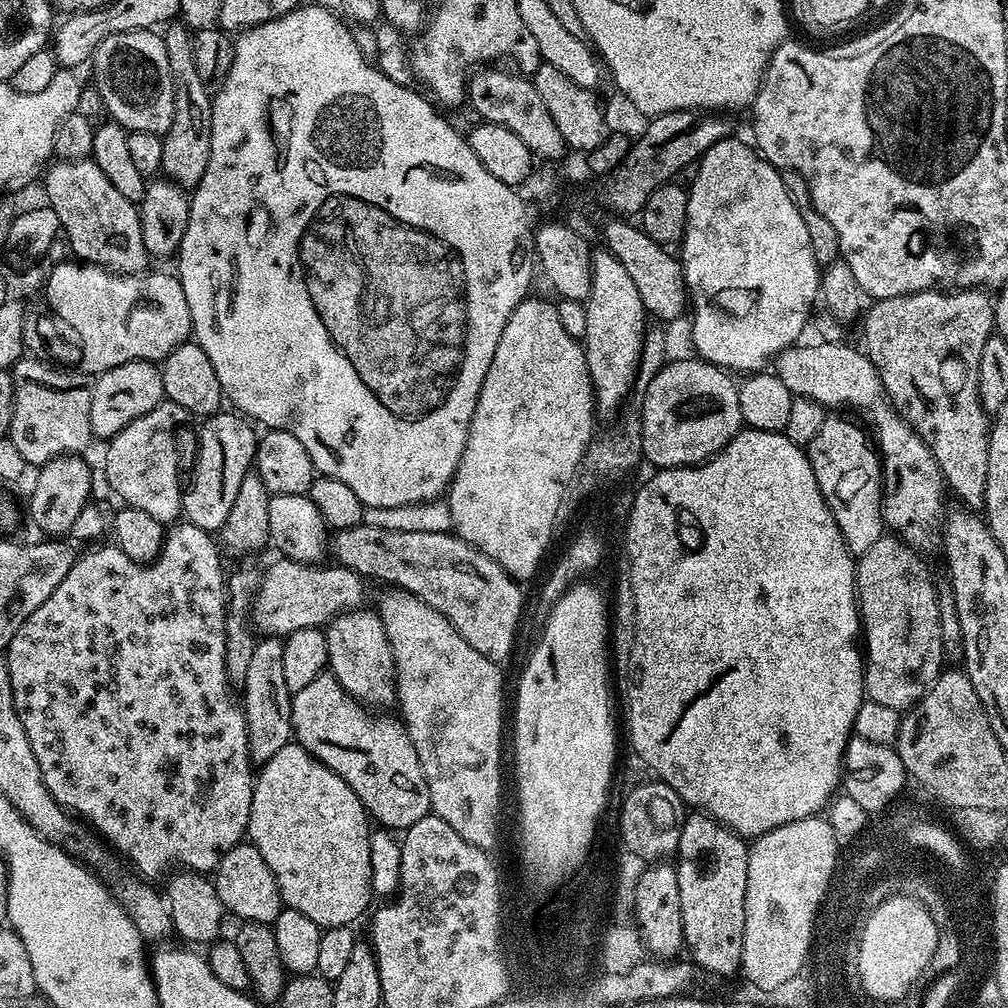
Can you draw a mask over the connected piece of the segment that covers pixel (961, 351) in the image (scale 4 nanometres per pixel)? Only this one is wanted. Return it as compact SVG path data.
M961 288L959 290L933 290L930 292L911 292L909 296L895 296L885 300L875 301L863 313L862 323L864 322L864 344L863 351L870 358L870 362L878 370L882 378L882 386L886 390L888 399L896 407L900 417L912 427L913 432L917 432L930 446L934 458L944 475L944 483L961 500L963 507L968 510L983 509L986 502L986 470L988 469L988 434L990 431L990 416L985 412L980 395L978 394L978 366L982 359L982 349L986 346L986 338L994 335L994 300L987 291L980 288Z

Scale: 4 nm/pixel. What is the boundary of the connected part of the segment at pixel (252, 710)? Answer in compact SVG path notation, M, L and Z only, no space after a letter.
M278 636L257 639L250 666L246 666L246 678L242 685L242 707L248 727L248 745L253 765L263 766L282 746L293 743L292 693L282 674L282 650L284 642Z

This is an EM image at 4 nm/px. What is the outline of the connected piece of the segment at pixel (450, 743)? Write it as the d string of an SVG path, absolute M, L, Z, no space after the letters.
M389 587L385 592L388 593L380 600L378 615L396 663L396 704L426 776L433 815L450 823L466 842L491 851L498 834L504 773L500 756L500 730L506 711L501 665L478 654L478 650L474 650L474 646L470 646L470 642L458 634L456 627L441 612L426 606L426 602L414 594L394 587Z

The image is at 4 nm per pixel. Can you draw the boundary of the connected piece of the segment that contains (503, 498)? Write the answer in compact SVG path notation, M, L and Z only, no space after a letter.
M526 298L510 314L506 326L502 330L502 338L498 338L498 350L494 350L494 362L490 362L490 370L486 370L486 378L482 382L482 390L478 394L478 402L474 406L474 416L470 418L470 428L466 434L466 442L462 450L462 458L458 462L452 482L448 485L446 503L450 510L450 518L455 535L477 548L486 558L494 558L498 566L508 571L509 576L517 581L525 582L536 572L548 543L552 540L552 527L560 516L560 503L563 502L566 489L569 487L572 475L578 463L587 450L588 441L594 435L592 429L592 412L594 413L594 397L592 383L588 377L588 367L584 357L584 345L581 341L566 334L562 322L558 322L558 310L555 303L548 300L532 300Z

